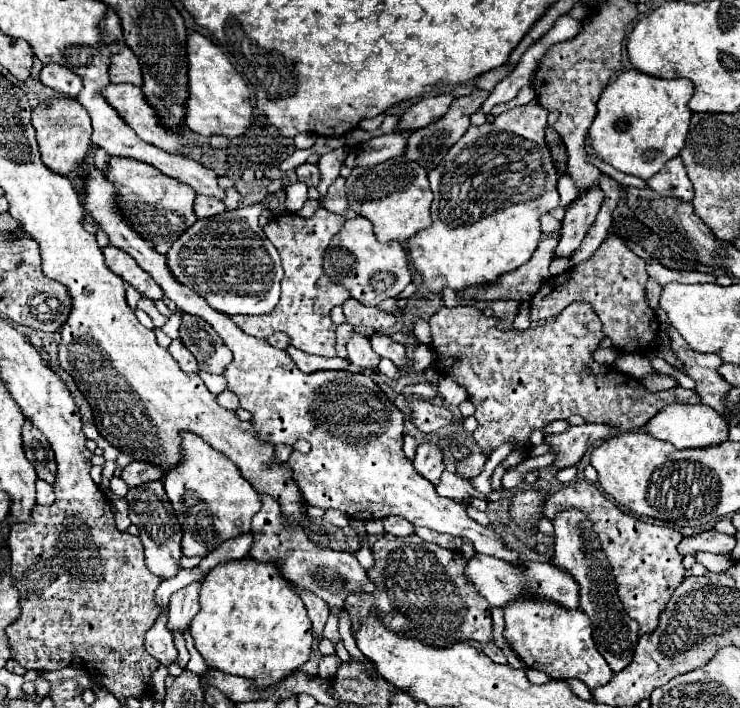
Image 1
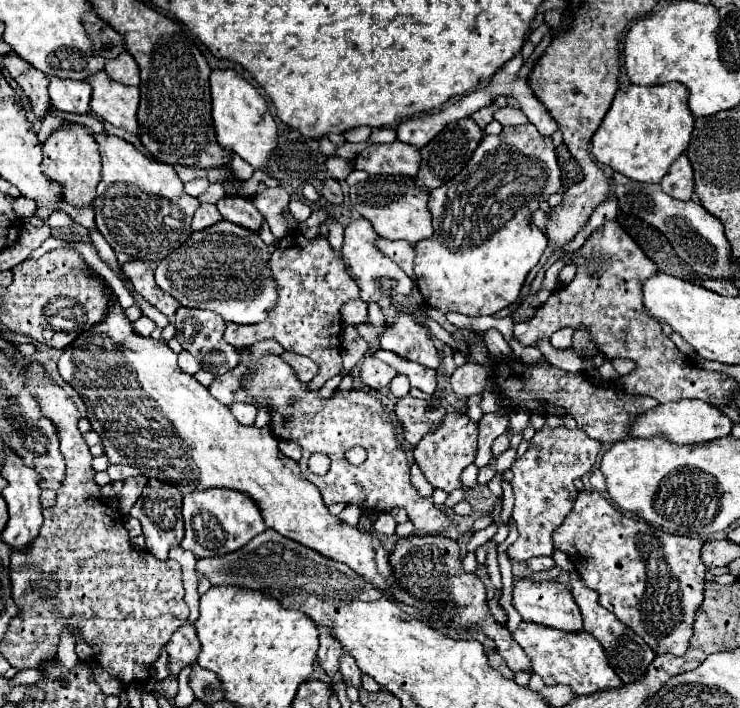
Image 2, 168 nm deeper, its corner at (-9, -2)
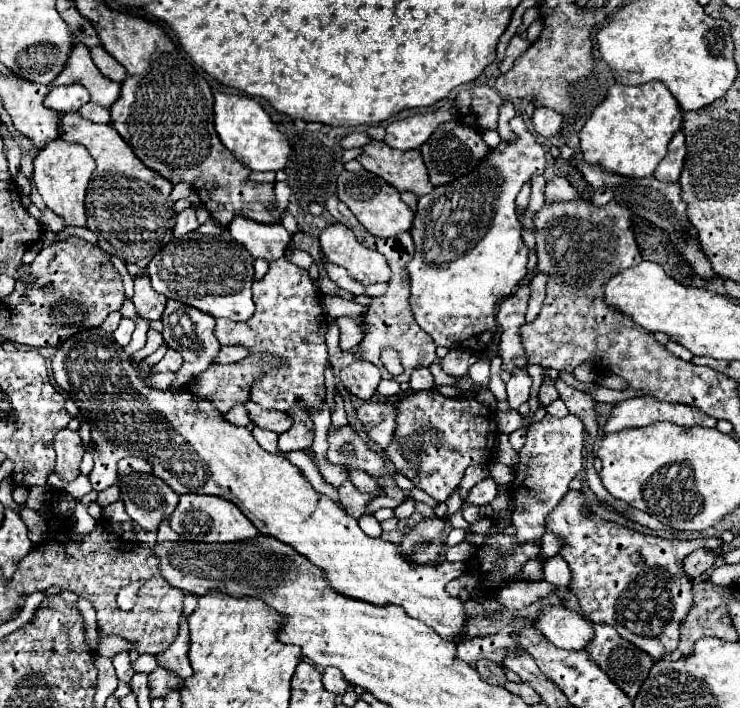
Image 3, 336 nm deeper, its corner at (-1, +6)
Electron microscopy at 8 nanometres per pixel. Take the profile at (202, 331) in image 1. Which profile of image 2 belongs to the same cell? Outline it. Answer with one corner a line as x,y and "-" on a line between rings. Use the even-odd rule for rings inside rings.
178,307
178,311
174,313
174,327
176,327
176,335
174,335
176,341
184,347
184,351
192,353
198,359
198,363
204,371
210,371
212,375
224,375
226,371
230,371
238,365
238,361
240,361
238,351
222,339
226,321
218,313

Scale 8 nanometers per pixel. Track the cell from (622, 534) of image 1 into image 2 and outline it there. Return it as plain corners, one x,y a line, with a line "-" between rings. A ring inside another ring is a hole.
586,490
579,491
576,503
574,504
574,509
570,511
570,515
566,517
566,521
554,531
554,535
552,535
552,539
554,539
554,549
558,549
558,551
562,551
562,553
566,553
570,559
572,559
572,563
574,563
574,567
576,567
576,571
580,573
580,577
584,579
584,585
588,587
588,589
592,589
592,591
596,591
598,593
598,603
602,605
602,607
606,607
610,613
614,613
626,627
630,627
636,635
640,635
648,645
650,645
650,649
654,651
654,653
672,653
672,655
684,655
686,653
686,649
688,649
688,641
690,641
690,637
692,637
692,623
694,623
694,615
696,615
696,611
700,609
700,605
702,605
702,601
704,601
704,584
706,582
706,567
702,565
702,561
700,561
700,549
702,549
702,545
704,545
704,541
702,539
692,539
692,537
676,537
676,535
670,535
670,533
660,533
660,529
654,529
654,527
650,527
650,525
646,525
646,523
642,523
642,521
636,521
636,519
630,519
630,517
624,517
620,511
616,511
600,493
596,493
596,491
592,491
592,493
588,493
-
664,577
666,577
666,581
668,581
668,595
666,595
666,603
664,603

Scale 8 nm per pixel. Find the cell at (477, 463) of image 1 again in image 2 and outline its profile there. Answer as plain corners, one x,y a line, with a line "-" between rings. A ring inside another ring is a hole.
510,447
508,451
504,451
502,455
498,457
492,457
492,467
498,471
498,473
504,473
506,469
510,469
510,465
516,461
516,447

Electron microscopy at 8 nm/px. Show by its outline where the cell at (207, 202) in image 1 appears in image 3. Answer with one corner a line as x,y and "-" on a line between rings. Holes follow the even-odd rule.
188,207
182,213
178,213
176,217
176,227
174,227
174,237
180,237
184,233
190,233
198,229
198,219
196,219
196,209

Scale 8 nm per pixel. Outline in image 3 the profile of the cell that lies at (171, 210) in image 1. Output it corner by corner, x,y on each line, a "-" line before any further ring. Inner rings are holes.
66,113
60,119
60,137
82,143
96,161
96,171
92,173
86,193
88,229
98,233
100,245
108,249
108,253
116,253
122,261
146,269
154,253
172,239
178,215
174,211
174,201
170,199
172,183
164,181
160,173
146,169
112,125
96,125
82,119
78,113

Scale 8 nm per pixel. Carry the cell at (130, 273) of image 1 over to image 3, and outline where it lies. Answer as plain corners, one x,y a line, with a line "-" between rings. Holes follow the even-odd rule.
136,275
134,277
132,303
136,305
136,311
138,311
140,317
152,321
152,319
160,319
162,317
162,311
166,307
166,297
162,297
160,293
156,293
152,289
148,275

